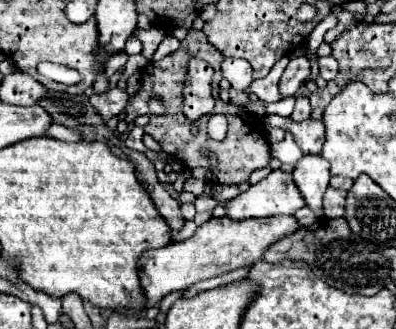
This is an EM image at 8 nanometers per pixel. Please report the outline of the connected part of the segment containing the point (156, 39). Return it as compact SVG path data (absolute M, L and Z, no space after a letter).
M155 26L149 30L137 28L134 32L134 36L142 42L143 49L141 55L151 61L159 42L161 42L161 38L166 36L166 34L165 30L161 30L161 28Z

